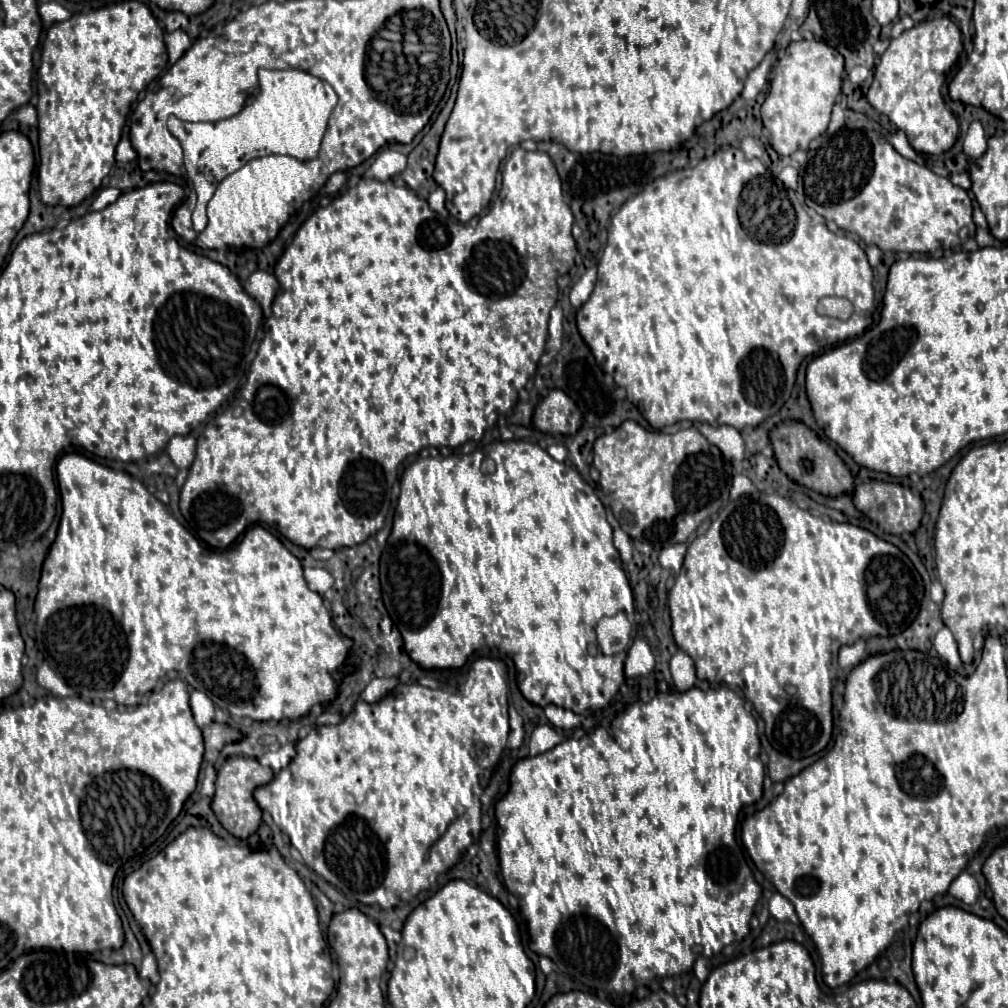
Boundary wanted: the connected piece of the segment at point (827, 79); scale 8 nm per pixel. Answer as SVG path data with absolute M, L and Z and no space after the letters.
M806 38L788 44L784 56L774 66L772 86L762 104L762 120L770 132L770 144L778 154L790 156L798 148L806 150L828 128L832 106L840 94L842 72L844 58L828 44Z

